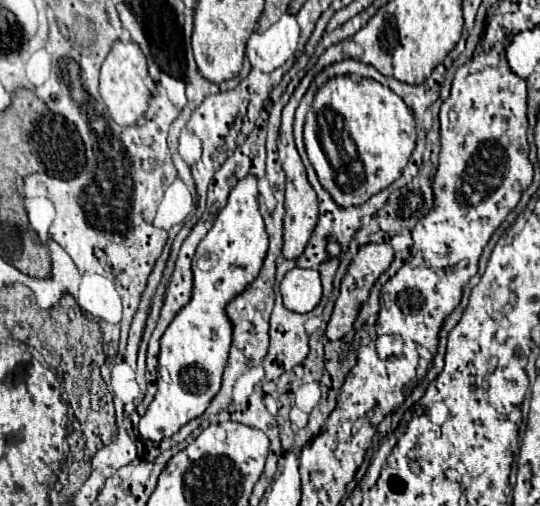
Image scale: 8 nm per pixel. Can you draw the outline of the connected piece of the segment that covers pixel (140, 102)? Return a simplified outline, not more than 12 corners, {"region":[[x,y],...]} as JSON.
{"region":[[116,42],[100,96],[118,126],[134,126],[150,100],[140,46]]}

